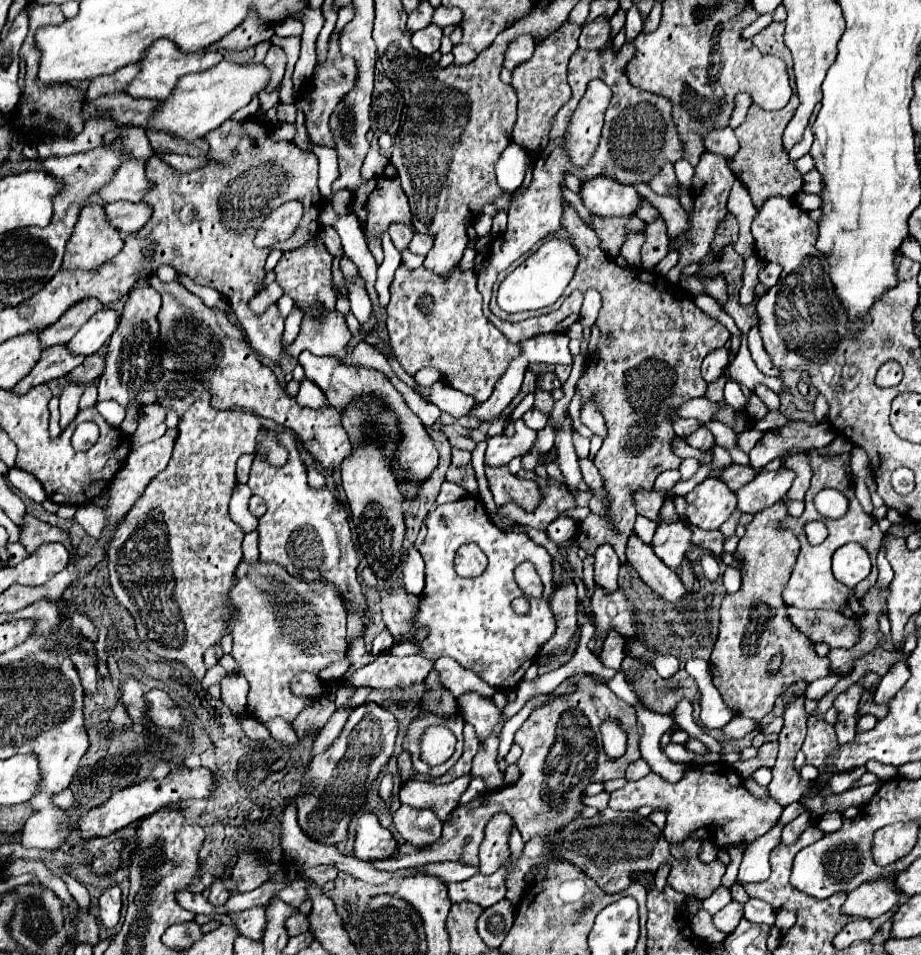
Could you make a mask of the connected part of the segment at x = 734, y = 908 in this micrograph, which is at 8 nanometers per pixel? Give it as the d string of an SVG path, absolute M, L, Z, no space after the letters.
M732 900L732 906L726 905L722 911L718 911L718 913L712 917L716 929L726 934L731 933L743 917L743 909L743 904Z

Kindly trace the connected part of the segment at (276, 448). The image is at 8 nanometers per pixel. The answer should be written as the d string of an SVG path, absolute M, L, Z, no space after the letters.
M260 429L256 437L256 453L272 467L282 467L288 461L288 449L278 441L278 433L270 429Z

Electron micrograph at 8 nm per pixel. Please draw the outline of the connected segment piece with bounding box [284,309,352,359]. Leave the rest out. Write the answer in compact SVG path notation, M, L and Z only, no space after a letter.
M332 309L324 321L312 321L312 317L304 317L298 337L284 347L284 355L296 359L304 349L314 355L338 355L340 349L346 347L348 335L352 333L342 313L336 309Z

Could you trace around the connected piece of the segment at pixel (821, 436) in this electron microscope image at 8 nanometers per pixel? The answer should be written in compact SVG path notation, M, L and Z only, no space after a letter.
M792 423L784 425L776 431L770 431L764 435L764 439L748 453L750 467L756 471L762 471L766 463L772 459L800 449L824 449L828 447L836 437L836 431L830 423L822 425L808 425L808 423Z

